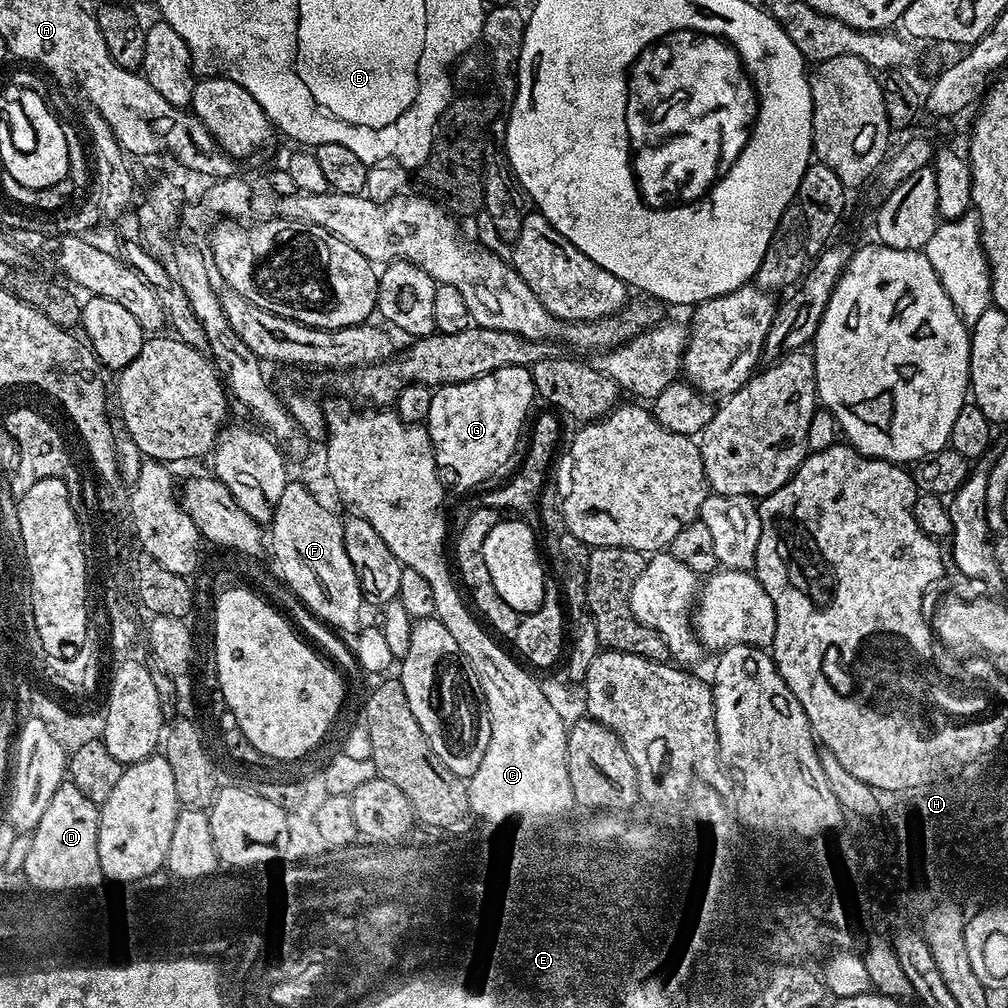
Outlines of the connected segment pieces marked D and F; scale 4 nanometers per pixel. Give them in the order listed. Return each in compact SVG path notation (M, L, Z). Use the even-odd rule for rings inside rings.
M70 782L58 786L42 820L31 831L33 841L22 871L23 878L28 879L40 894L76 894L81 890L99 889L99 884L104 880L102 862L98 862L99 825L100 809L97 804L90 802L90 798L86 798L86 794L82 794L82 790L78 790L78 786Z
M290 482L282 490L282 498L278 498L278 506L272 514L272 572L271 575L279 580L285 588L291 590L305 608L317 620L331 626L333 629L352 628L360 620L360 607L366 604L366 597L360 591L358 574L346 558L346 542L342 542L344 526L337 513L321 505L310 494L310 490L301 482Z

